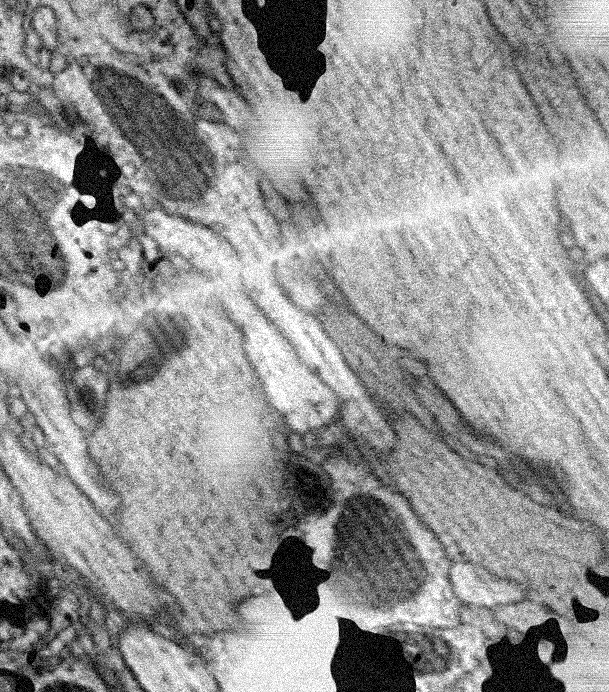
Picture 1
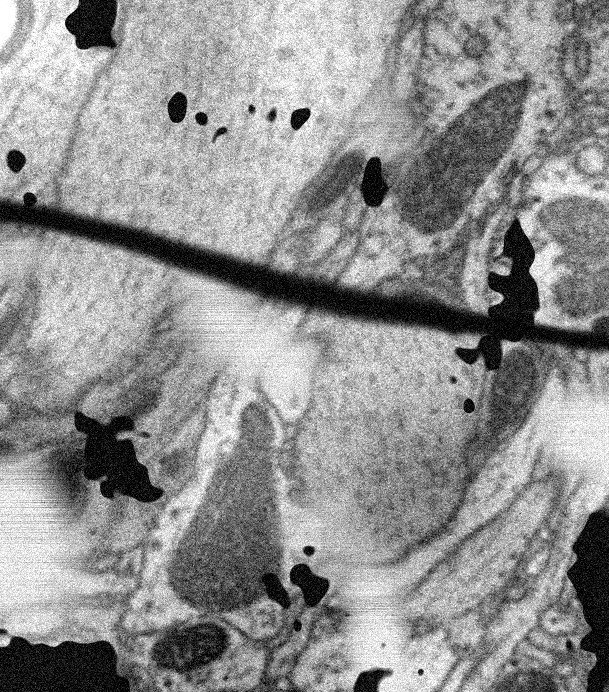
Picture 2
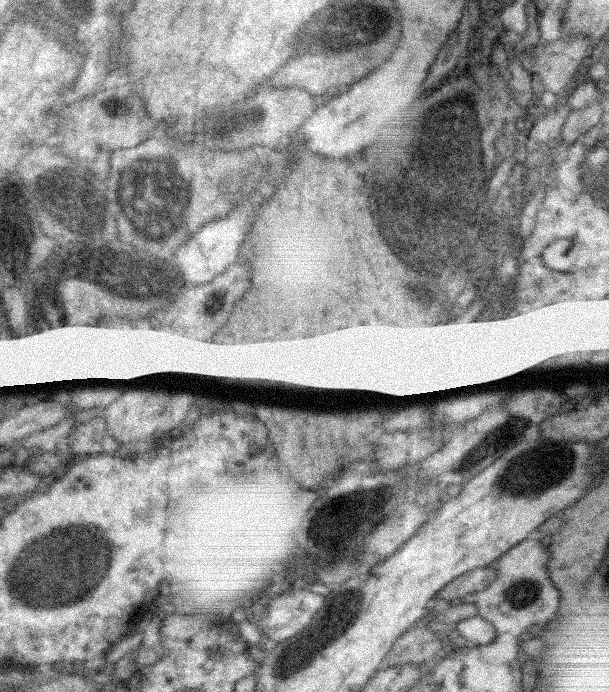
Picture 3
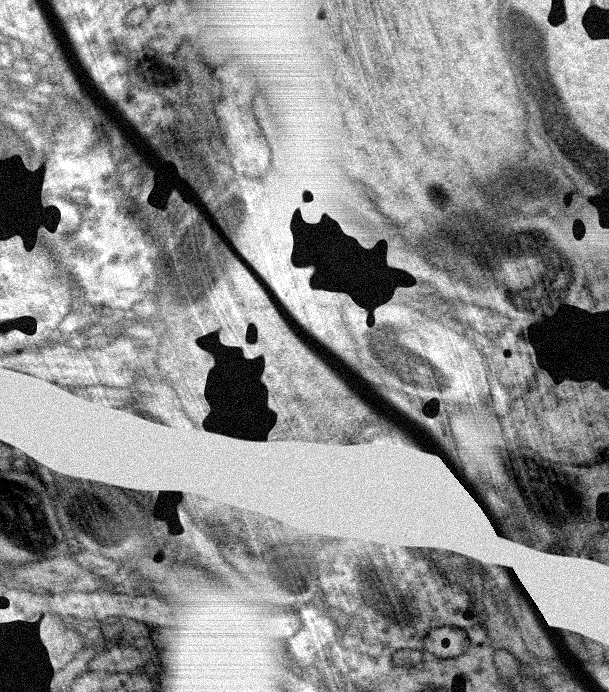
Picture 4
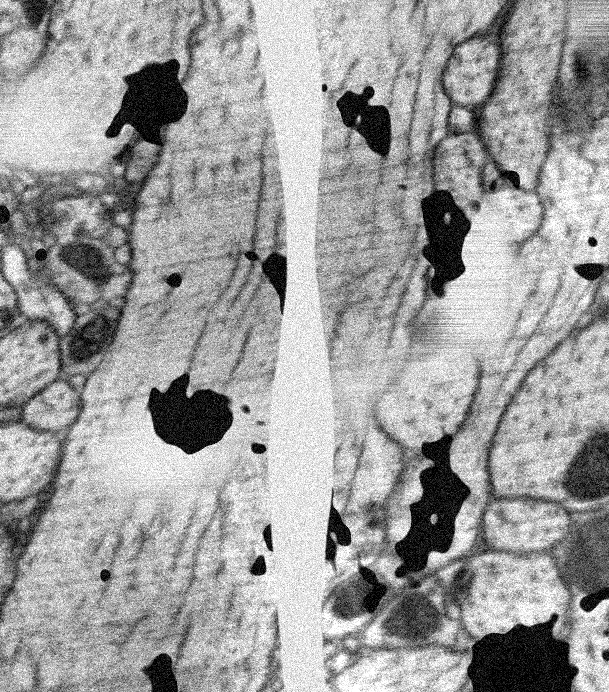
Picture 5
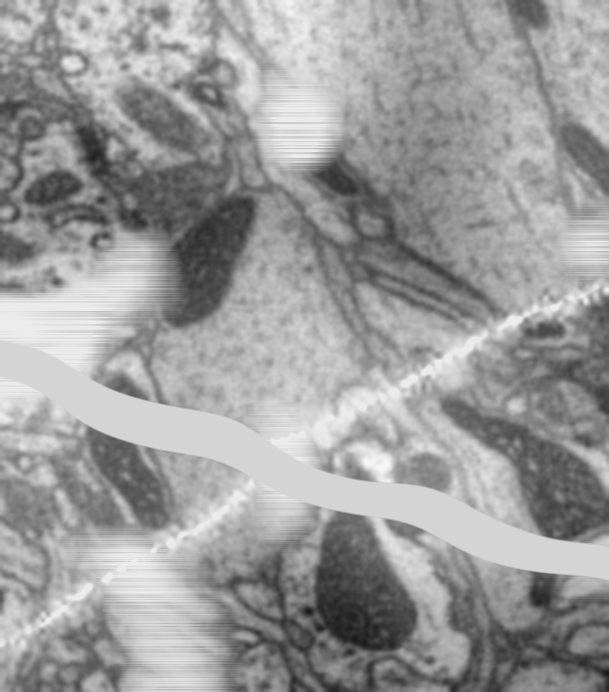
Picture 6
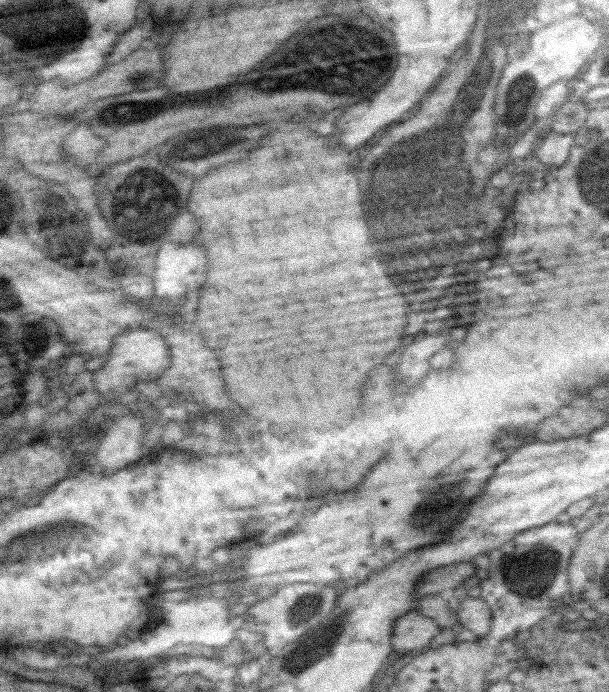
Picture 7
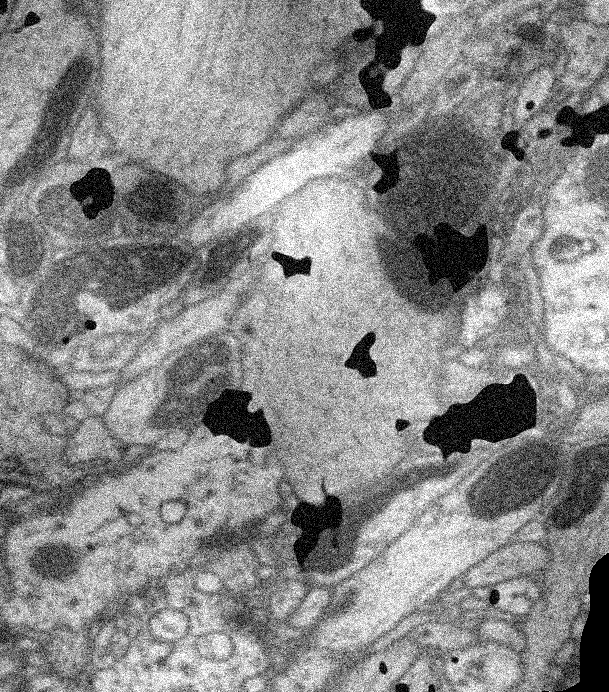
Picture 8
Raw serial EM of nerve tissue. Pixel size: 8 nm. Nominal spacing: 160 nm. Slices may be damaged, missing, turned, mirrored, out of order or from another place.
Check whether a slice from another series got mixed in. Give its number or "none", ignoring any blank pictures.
5

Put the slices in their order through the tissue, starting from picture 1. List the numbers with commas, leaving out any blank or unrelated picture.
1, 2, 6, 4, 8, 3, 7

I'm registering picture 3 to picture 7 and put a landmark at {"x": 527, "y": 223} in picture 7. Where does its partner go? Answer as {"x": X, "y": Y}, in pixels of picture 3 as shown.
{"x": 537, "y": 221}

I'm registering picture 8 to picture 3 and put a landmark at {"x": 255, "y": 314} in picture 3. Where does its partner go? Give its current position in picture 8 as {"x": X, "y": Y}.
{"x": 255, "y": 288}

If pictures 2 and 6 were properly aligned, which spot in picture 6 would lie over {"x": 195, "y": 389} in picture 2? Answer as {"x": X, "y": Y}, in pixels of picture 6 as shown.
{"x": 411, "y": 406}

